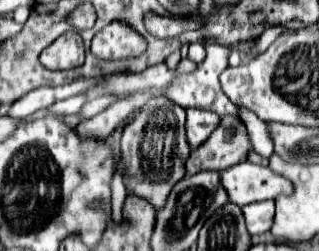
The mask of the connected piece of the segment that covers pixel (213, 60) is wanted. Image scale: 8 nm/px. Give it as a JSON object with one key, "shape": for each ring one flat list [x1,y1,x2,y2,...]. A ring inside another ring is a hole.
{"shape":[[256,40,254,42,238,42,234,46,220,46,220,44,212,44,212,46,206,46,206,60,202,64,198,64,198,70,194,70,194,74,180,74,178,78,174,78,174,82,170,84,170,88,166,90,166,98,172,98,174,104,182,106,182,108,202,108,202,110,210,110,210,112,216,112,220,118,222,116,234,116,240,120,240,110,236,104,232,104,228,100,228,96,222,92,222,88,218,86,218,76,222,74,222,70,228,68,228,56,232,50,238,50,242,56,250,54,256,46]]}

